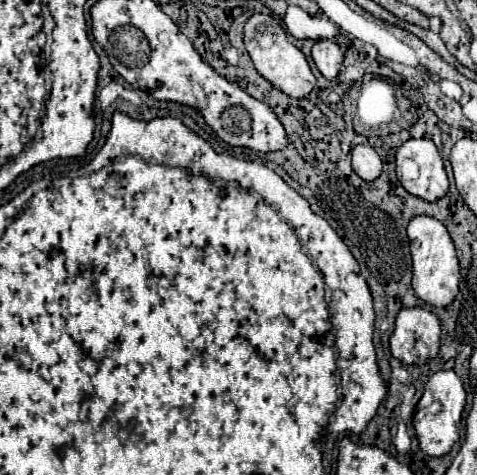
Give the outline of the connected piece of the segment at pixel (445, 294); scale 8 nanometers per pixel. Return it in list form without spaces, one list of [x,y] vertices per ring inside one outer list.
[[[416,216],[408,224],[408,240],[410,240],[410,256],[412,256],[412,288],[416,296],[436,308],[446,308],[454,302],[458,294],[458,282],[460,282],[460,266],[456,258],[456,250],[452,244],[452,238],[448,236],[448,230],[442,222],[430,216]]]

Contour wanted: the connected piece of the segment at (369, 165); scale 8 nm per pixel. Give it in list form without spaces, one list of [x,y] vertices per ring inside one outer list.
[[[354,146],[352,148],[352,168],[362,180],[372,182],[382,172],[382,160],[372,146]]]

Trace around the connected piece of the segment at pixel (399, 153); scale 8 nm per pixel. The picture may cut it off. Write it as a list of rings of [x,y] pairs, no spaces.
[[[412,138],[396,150],[396,176],[406,192],[428,202],[448,192],[448,176],[430,138]]]

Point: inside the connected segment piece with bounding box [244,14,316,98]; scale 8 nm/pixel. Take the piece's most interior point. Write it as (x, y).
(275, 57)

